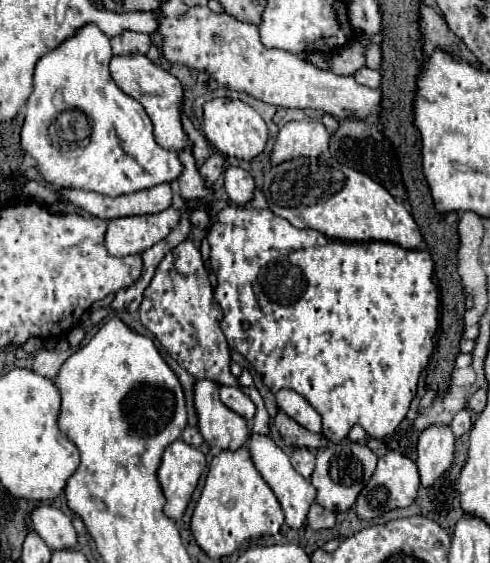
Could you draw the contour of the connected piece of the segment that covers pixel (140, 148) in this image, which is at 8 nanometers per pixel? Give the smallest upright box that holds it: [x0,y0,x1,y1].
[21,25,183,197]

